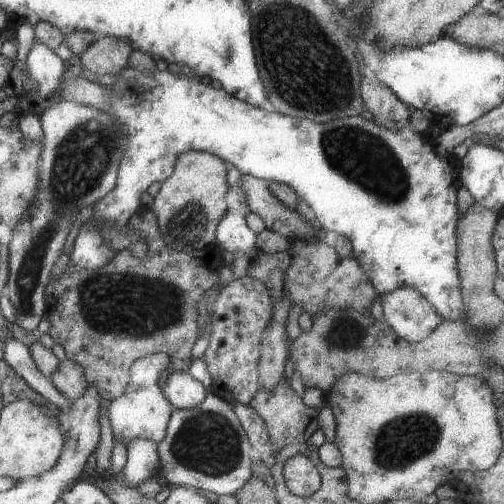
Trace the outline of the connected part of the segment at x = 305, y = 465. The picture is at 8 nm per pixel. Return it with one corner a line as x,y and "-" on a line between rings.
295,454
285,460
283,478
287,490
297,497
309,498
320,488
320,476
310,459

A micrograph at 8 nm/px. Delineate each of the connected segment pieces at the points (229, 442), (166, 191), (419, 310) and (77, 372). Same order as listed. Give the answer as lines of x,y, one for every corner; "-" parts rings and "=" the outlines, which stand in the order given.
211,391
199,402
199,406
183,410
173,409
170,421
166,428
166,436
157,446
157,458
161,475
156,477
160,482
169,486
194,487
199,491
207,491
220,495
233,495
243,484
251,478
251,460
249,451
251,446
248,438
241,428
237,416
231,410
231,405
221,398
214,396
=
187,151
175,161
174,172
162,182
159,192
154,196
154,204
151,208
158,218
158,228
162,234
163,242
171,250
189,253
215,243
215,230
218,229
218,224
223,218
223,212
227,208
225,206
225,190
230,190
227,179
229,172
229,168
225,170
225,164
221,162
221,158
208,152
=
402,286
381,294
380,299
384,322
398,338
408,342
423,341
443,321
415,288
=
70,359
63,360
59,364
59,369
55,370
50,378
63,394
69,396
71,401
82,398
83,394
91,389
85,368

